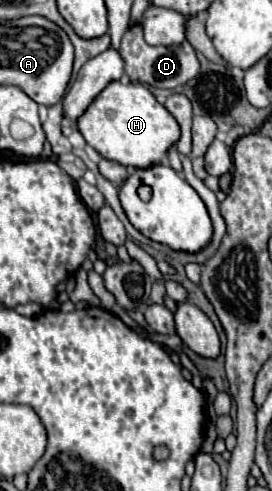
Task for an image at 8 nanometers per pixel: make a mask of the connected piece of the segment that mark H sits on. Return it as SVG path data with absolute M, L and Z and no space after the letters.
M110 82L102 90L102 94L98 94L98 98L94 98L94 102L86 108L86 114L76 120L76 124L84 140L96 152L122 166L134 168L148 168L160 164L168 148L180 138L180 126L174 116L140 82Z

